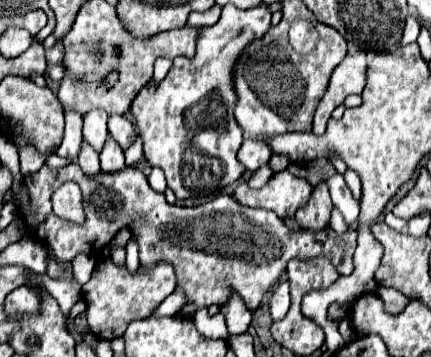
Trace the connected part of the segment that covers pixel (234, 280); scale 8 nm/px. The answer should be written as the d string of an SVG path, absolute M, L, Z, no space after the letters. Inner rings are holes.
M75 162L61 168L59 172L43 166L33 176L27 176L25 182L35 216L33 230L51 246L59 260L69 262L81 252L95 254L107 246L121 228L127 226L139 244L139 260L143 268L155 268L159 262L169 262L175 268L175 290L185 292L187 300L177 312L177 316L183 320L193 320L195 312L203 306L223 304L227 300L229 288L233 288L255 312L265 294L279 282L279 276L287 270L287 260L291 258L309 260L315 256L327 256L335 264L337 272L351 272L351 256L357 238L353 226L343 234L343 238L331 228L319 232L295 232L287 228L275 212L243 206L229 194L217 196L215 206L173 206L163 194L149 186L145 174L135 166L115 174L99 172L97 176L85 176ZM67 180L73 180L81 186L87 212L85 224L69 224L53 216L51 194Z

